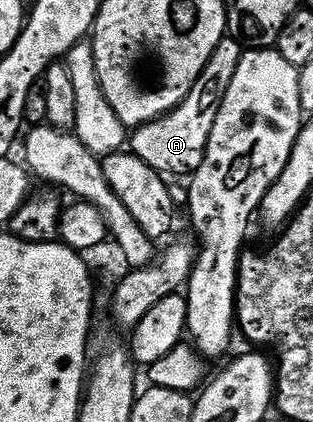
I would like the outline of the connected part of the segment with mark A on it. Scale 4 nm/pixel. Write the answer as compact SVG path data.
M223 35L220 43L208 55L208 63L200 71L196 83L184 95L184 99L167 113L157 117L155 121L144 121L129 134L128 149L148 167L160 174L183 173L189 175L204 159L204 151L208 143L208 135L212 131L212 123L216 123L216 111L222 102L228 83L232 83L232 75L236 72L236 63L240 59L243 46L233 36Z

